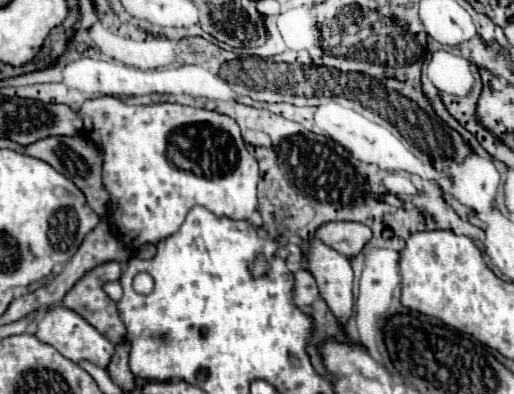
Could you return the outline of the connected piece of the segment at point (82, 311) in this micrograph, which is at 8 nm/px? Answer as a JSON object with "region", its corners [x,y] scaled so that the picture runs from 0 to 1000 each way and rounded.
{"region":[[[206,668],[206,673],[191,673],[183,678],[179,688],[171,688],[125,754],[121,774],[144,794],[152,794],[156,805],[163,805],[183,835],[191,835],[210,865],[218,871],[233,871],[237,855],[245,850],[245,825],[237,820],[233,810],[233,794],[230,794],[230,779],[226,779],[226,764],[218,764],[206,739],[202,739],[202,723],[210,713],[230,713],[237,698],[237,673],[233,668]]]}

